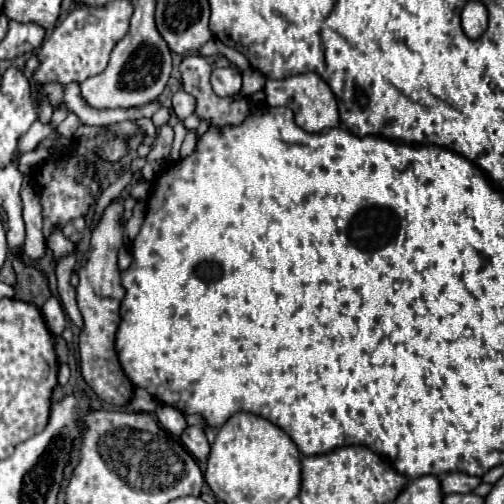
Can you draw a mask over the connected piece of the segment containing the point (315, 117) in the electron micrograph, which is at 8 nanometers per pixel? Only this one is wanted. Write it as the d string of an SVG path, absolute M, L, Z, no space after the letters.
M315 72L287 76L283 80L267 80L265 102L269 106L291 108L293 114L295 114L295 124L299 128L303 128L305 132L323 132L327 128L335 128L335 126L341 124L339 110L337 110L337 100L335 100L331 88Z

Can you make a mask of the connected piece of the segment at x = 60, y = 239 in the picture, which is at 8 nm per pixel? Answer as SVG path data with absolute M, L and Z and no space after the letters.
M59 230L49 238L47 246L49 246L49 250L53 252L53 258L55 258L55 260L59 260L59 258L63 258L63 256L67 256L67 254L71 254L71 252L75 252L75 244L73 244L71 240L67 240Z

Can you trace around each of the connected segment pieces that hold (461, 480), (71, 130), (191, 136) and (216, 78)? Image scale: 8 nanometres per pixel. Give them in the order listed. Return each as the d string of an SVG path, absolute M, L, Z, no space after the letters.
M453 472L441 480L441 490L443 490L443 494L451 494L451 492L465 494L465 492L473 492L479 484L481 484L481 478L467 476L463 472Z
M71 112L71 114L57 126L57 134L61 134L61 136L73 136L77 128L79 128L79 118Z
M196 130L187 133L180 150L180 160L187 158L196 145Z
M235 66L213 68L211 86L219 96L233 96L241 90L241 72Z

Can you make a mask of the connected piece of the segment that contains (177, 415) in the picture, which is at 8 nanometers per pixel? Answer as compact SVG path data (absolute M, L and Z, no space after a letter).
M159 404L157 410L155 410L155 414L157 414L159 424L161 424L167 432L171 432L171 434L175 434L175 436L179 436L179 434L183 432L183 428L187 426L187 422L185 422L185 418L183 418L183 412L177 410L177 408L173 408L173 406Z

